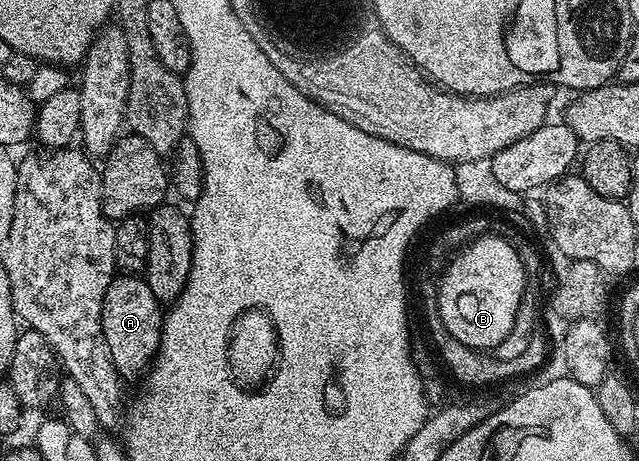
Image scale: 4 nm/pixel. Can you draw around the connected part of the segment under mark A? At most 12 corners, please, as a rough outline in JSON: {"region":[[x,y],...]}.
{"region":[[139,274],[105,290],[101,330],[116,372],[150,369],[165,312]]}

